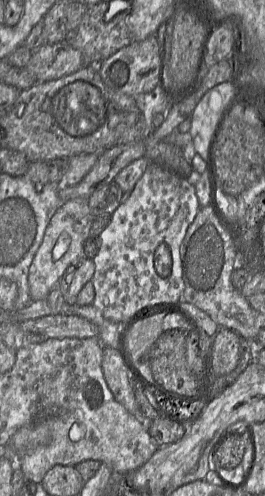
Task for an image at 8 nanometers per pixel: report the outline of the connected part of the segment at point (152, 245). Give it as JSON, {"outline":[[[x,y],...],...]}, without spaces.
{"outline":[[[149,164],[127,200],[111,215],[110,224],[98,238],[98,253],[93,259],[95,272],[91,282],[95,298],[92,305],[106,319],[118,323],[118,331],[143,310],[180,307],[184,283],[179,267],[179,248],[199,209],[195,187],[191,182],[159,165]]]}

